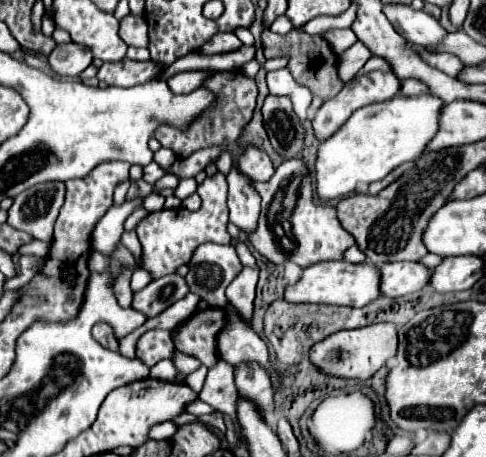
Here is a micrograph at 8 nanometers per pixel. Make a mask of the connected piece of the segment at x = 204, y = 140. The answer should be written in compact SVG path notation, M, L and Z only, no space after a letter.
M238 69L236 71L218 71L212 77L204 79L204 85L202 87L208 89L208 91L214 91L214 95L218 97L216 99L216 105L212 105L206 111L206 113L214 111L214 119L206 119L206 113L202 113L202 117L200 119L194 119L192 127L188 127L186 131L176 129L172 125L162 125L154 133L154 137L160 141L162 147L172 149L182 159L188 157L188 155L192 155L198 149L204 149L204 147L220 147L220 145L234 143L240 137L240 133L246 127L246 123L252 119L252 113L254 113L254 107L256 107L258 87L256 87L254 79L246 77Z

